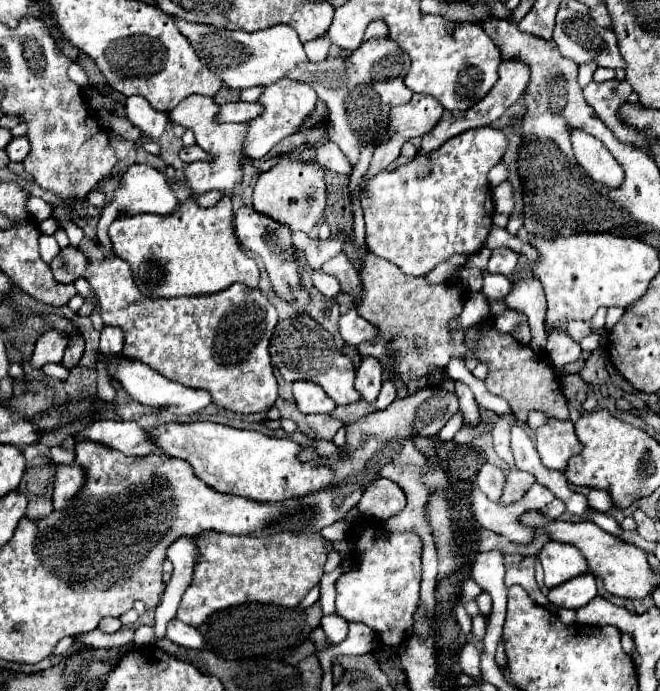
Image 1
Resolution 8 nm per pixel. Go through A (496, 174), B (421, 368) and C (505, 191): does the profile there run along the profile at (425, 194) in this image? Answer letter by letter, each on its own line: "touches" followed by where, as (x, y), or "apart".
A: touches (487, 175)
B: touches (393, 263)
C: touches (493, 200)

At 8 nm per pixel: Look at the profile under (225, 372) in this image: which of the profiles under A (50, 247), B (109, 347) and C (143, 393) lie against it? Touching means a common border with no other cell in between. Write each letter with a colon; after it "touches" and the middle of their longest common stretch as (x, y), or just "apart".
A: touches (55, 257)
B: touches (123, 334)
C: touches (167, 377)

